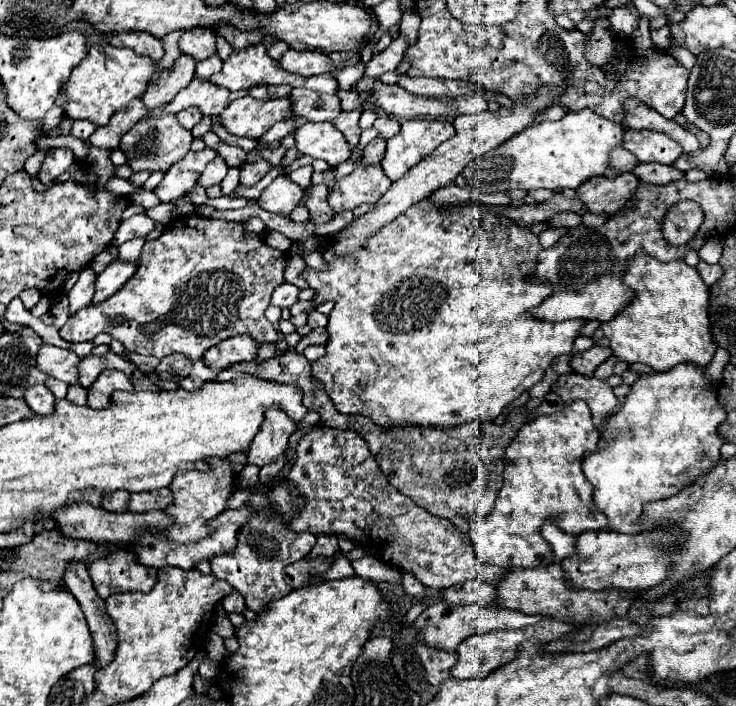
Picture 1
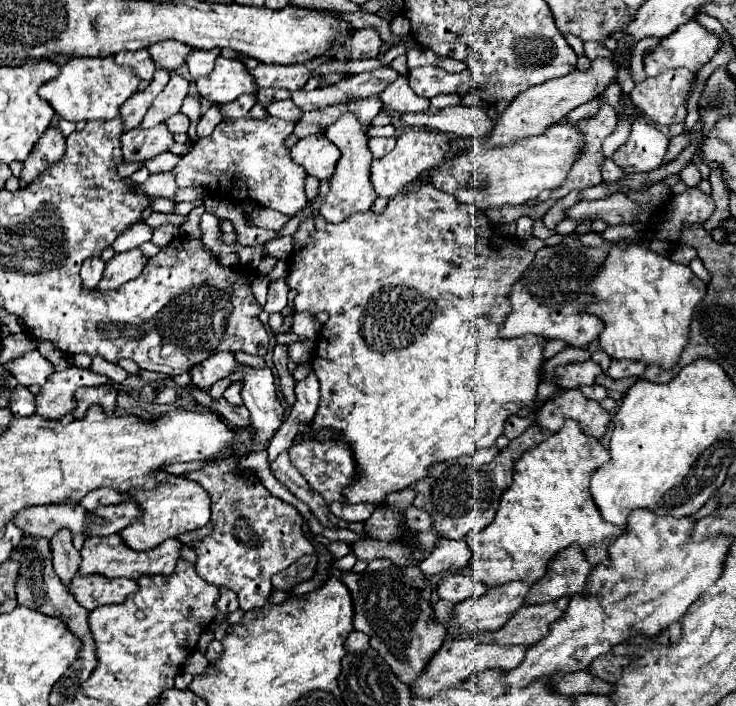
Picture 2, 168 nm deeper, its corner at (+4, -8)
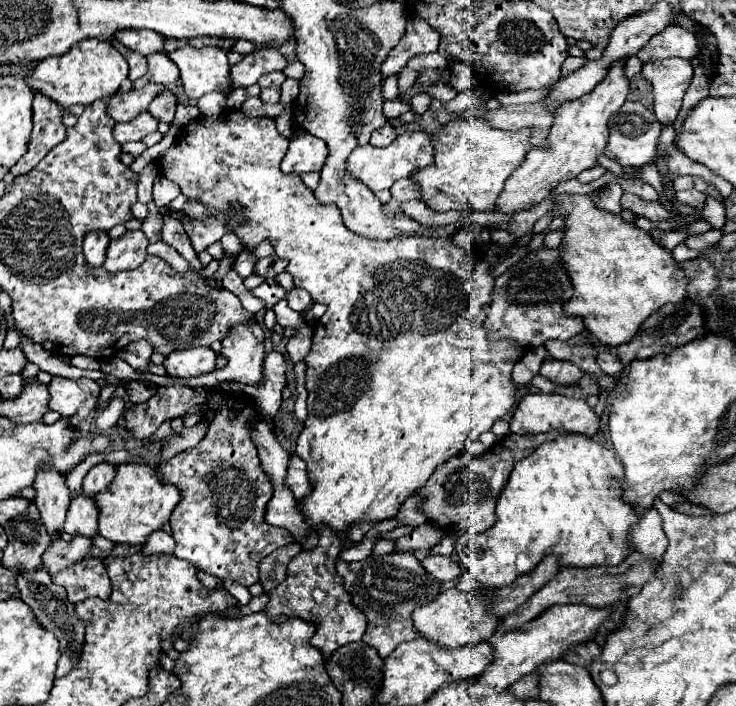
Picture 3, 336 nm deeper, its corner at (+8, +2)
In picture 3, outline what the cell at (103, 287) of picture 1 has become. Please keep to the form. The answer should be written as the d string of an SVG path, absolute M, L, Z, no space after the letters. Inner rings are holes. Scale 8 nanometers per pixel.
M126 230L120 238L112 240L106 252L104 268L108 272L122 272L122 270L134 270L138 268L148 252L150 240L144 236L142 230Z

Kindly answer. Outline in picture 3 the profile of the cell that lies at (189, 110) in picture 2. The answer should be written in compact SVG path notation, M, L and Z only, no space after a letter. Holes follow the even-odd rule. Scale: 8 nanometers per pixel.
M164 52L148 56L148 71L134 82L133 87L142 88L148 83L162 84L174 94L177 92L178 68L176 68L176 64L172 64L172 60Z

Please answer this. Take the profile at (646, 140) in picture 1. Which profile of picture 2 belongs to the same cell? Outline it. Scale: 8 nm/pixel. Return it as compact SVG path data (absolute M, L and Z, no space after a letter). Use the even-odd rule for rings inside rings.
M644 118L632 124L628 140L614 152L612 160L626 172L651 172L664 162L668 138Z

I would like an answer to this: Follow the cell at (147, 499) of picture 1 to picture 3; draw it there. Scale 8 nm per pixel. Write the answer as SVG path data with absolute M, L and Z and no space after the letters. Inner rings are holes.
M76 496L68 508L64 532L70 536L92 538L96 534L96 526L98 526L98 510L94 506L94 500L88 496Z

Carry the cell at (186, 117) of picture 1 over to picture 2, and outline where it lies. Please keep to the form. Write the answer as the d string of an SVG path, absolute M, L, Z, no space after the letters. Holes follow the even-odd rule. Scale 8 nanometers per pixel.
M178 112L178 114L174 114L174 116L170 116L170 118L166 120L166 126L168 126L168 130L170 130L172 134L188 132L188 128L190 128L190 118L188 118L186 114Z

